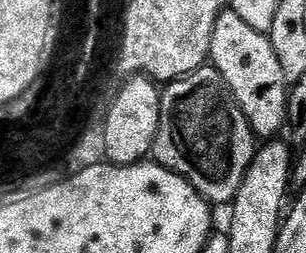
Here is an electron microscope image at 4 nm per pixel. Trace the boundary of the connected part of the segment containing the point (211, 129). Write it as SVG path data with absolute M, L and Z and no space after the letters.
M204 66L179 80L166 83L161 93L161 121L159 134L153 143L152 159L162 164L167 170L179 174L201 196L209 201L210 205L232 205L234 198L243 186L243 178L253 161L255 151L255 133L247 122L241 108L233 100L227 82L212 66Z

